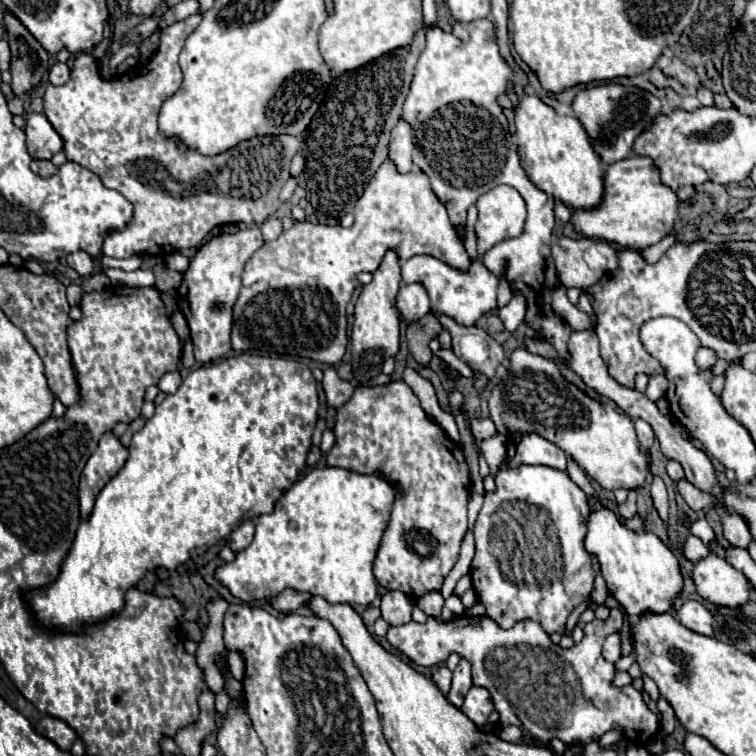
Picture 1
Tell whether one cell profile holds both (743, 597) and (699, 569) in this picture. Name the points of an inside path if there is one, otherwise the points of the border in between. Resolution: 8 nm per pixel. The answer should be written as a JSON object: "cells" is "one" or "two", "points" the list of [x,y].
{"cells":"one","points":[[722,582]]}

